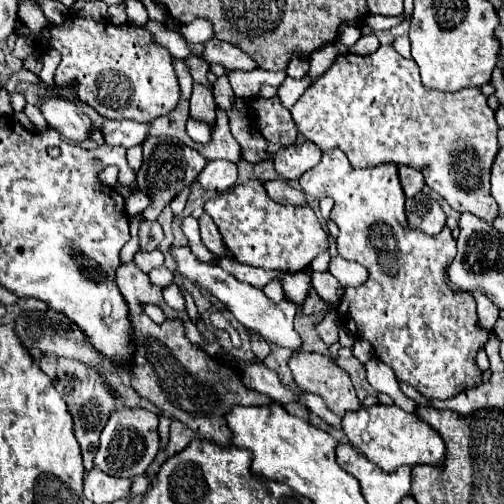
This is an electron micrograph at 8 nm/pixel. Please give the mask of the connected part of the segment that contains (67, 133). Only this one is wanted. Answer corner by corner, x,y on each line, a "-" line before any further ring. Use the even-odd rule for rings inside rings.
40,97
40,111
48,127
56,129
70,141
84,141
92,131
88,115
72,101
62,97

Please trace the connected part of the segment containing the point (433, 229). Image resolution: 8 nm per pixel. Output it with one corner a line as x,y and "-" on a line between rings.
418,193
412,199
406,199
406,217
412,229
424,231
426,235
438,235
446,223
442,207
426,193

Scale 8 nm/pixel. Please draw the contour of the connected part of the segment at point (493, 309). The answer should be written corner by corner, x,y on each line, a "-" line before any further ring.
479,291
472,292
477,304
477,315
479,324
488,331
492,331
499,318
500,309

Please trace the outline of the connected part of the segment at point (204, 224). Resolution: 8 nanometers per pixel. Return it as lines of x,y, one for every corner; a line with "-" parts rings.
206,213
200,215
198,223
200,223
202,243
204,243
204,245
214,253
214,255
224,255
224,253
226,253
226,247
224,247
224,241
222,241
220,233
218,233
216,223
214,223

